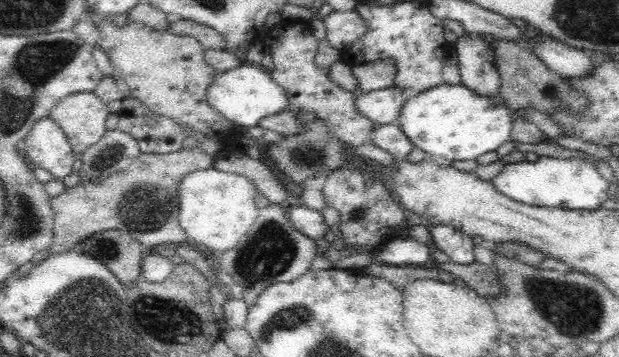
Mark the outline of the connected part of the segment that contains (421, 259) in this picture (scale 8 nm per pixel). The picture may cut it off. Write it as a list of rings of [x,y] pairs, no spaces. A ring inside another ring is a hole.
[[[399,236],[393,241],[383,244],[375,250],[375,256],[380,261],[398,267],[405,265],[429,266],[432,264],[429,248],[408,236]]]

